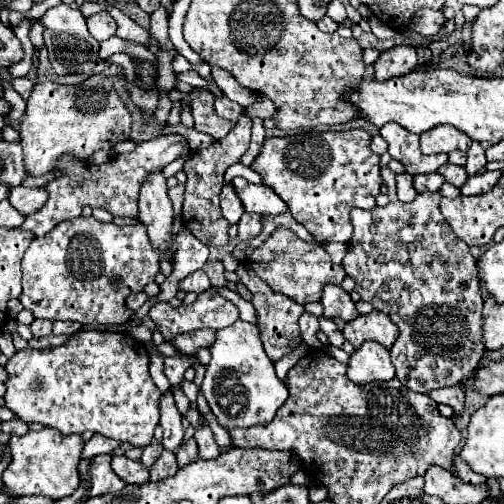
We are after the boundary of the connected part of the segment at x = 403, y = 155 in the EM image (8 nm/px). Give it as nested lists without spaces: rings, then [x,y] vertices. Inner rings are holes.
[[[387,123],[385,127],[381,127],[381,135],[383,139],[387,139],[389,155],[401,161],[411,175],[433,173],[443,163],[447,163],[447,155],[423,155],[419,149],[419,135],[397,127],[397,123]]]

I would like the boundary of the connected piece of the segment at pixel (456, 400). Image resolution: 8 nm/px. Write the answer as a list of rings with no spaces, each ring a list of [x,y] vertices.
[[[447,387],[441,391],[433,391],[433,395],[429,395],[433,401],[437,403],[445,403],[449,407],[453,407],[453,417],[461,417],[465,411],[465,395],[463,395],[463,387]]]

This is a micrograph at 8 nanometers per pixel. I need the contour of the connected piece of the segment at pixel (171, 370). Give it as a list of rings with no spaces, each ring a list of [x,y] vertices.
[[[177,353],[175,357],[165,357],[165,375],[171,381],[171,385],[179,385],[183,379],[183,373],[193,367],[193,359],[197,359],[195,355],[183,355]]]

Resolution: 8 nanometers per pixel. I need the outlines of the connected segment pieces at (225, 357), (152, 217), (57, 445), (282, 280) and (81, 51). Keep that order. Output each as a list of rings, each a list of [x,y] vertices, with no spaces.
[[[237,321],[217,331],[217,341],[209,347],[213,359],[207,365],[203,379],[203,395],[209,403],[217,423],[229,429],[249,429],[255,425],[267,425],[273,421],[277,409],[287,401],[289,391],[283,381],[277,379],[273,361],[265,355],[257,325]]]
[[[153,171],[141,185],[139,191],[139,221],[149,229],[149,239],[153,247],[157,247],[159,255],[167,253],[171,243],[171,223],[173,223],[173,207],[167,195],[163,171]]]
[[[43,427],[41,431],[27,431],[25,435],[13,435],[9,441],[13,461],[5,469],[3,483],[15,495],[47,495],[51,499],[69,497],[79,487],[79,471],[77,465],[81,461],[83,451],[81,435],[63,435],[57,429]]]
[[[279,227],[261,249],[255,249],[253,255],[247,259],[247,265],[257,271],[257,275],[277,293],[283,293],[285,297],[297,301],[299,305],[319,301],[321,291],[327,283],[339,285],[345,279],[345,269],[337,267],[327,251],[321,245],[305,243],[301,241],[293,231]]]
[[[61,3],[59,7],[49,9],[39,21],[43,25],[43,39],[45,39],[45,47],[49,51],[49,61],[57,75],[89,73],[95,67],[95,63],[99,59],[99,41],[95,41],[91,37],[91,33],[87,31],[85,17],[81,15],[79,9],[73,9],[73,7]]]

